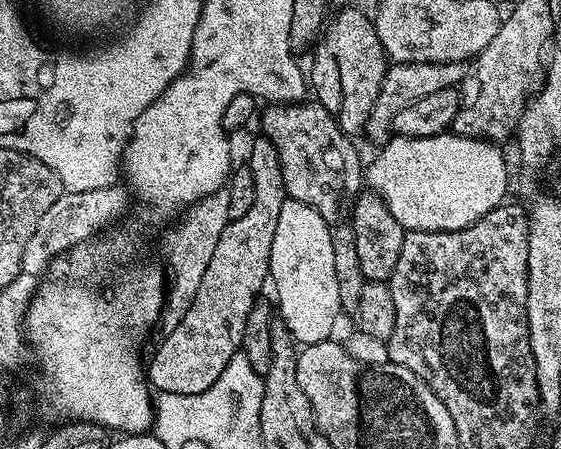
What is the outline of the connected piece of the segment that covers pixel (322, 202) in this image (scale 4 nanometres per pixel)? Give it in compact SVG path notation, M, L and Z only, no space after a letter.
M315 100L265 105L259 115L259 122L259 133L268 138L278 152L285 195L294 200L302 200L302 204L310 204L310 208L317 210L327 222L335 223L339 219L336 217L343 210L345 213L346 204L351 203L362 190L362 162L360 166L360 154L352 143L355 141L342 132L334 116L330 116L323 104Z

